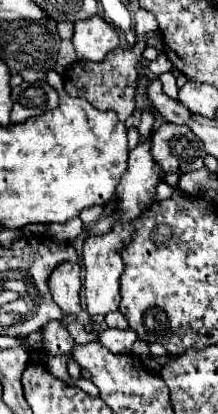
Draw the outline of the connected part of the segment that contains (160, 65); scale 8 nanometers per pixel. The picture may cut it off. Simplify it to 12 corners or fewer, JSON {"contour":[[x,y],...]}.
{"contour":[[165,53],[150,61],[156,76],[170,71],[173,65]]}

